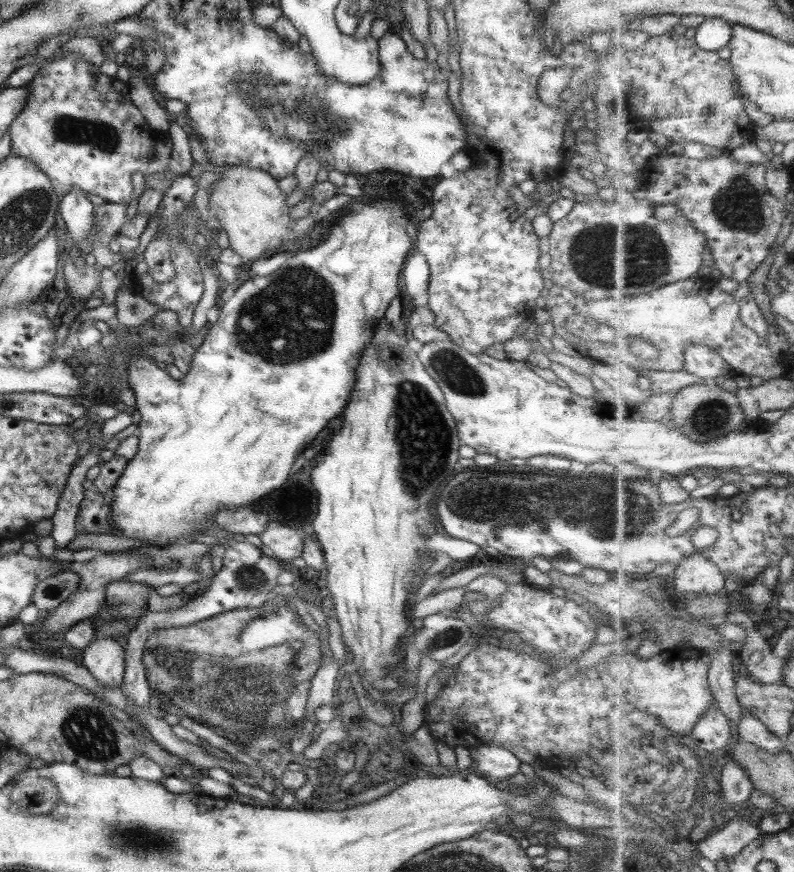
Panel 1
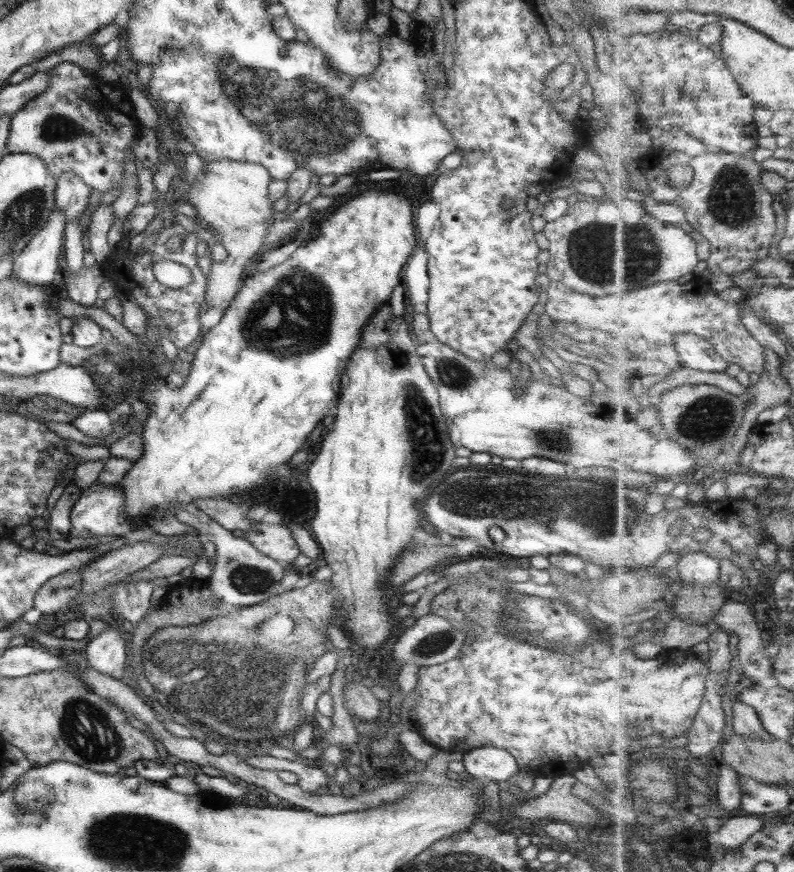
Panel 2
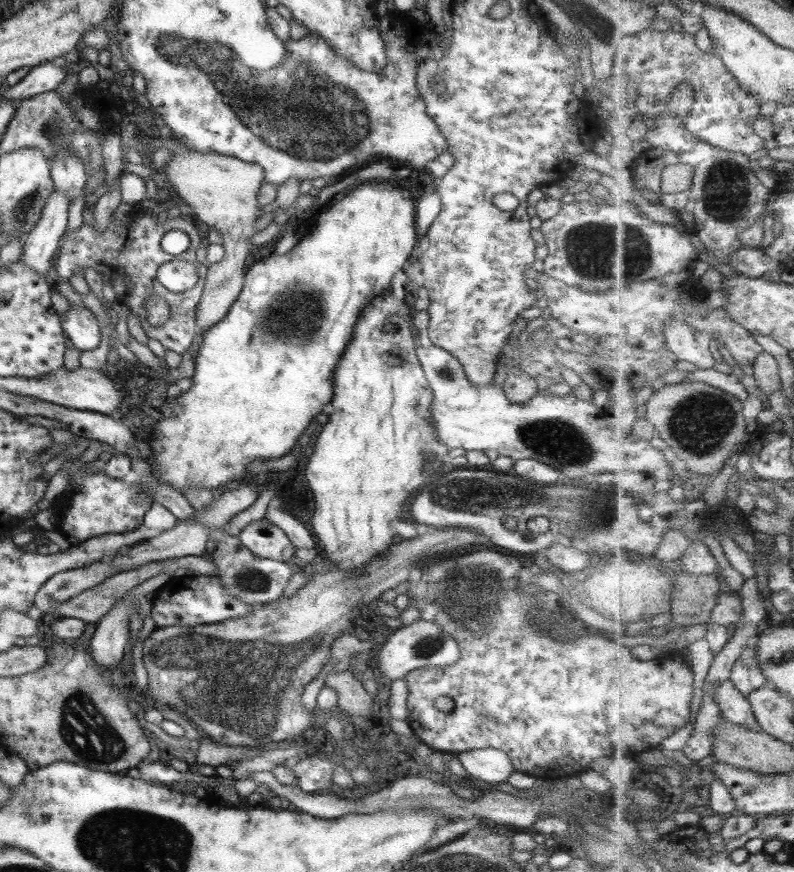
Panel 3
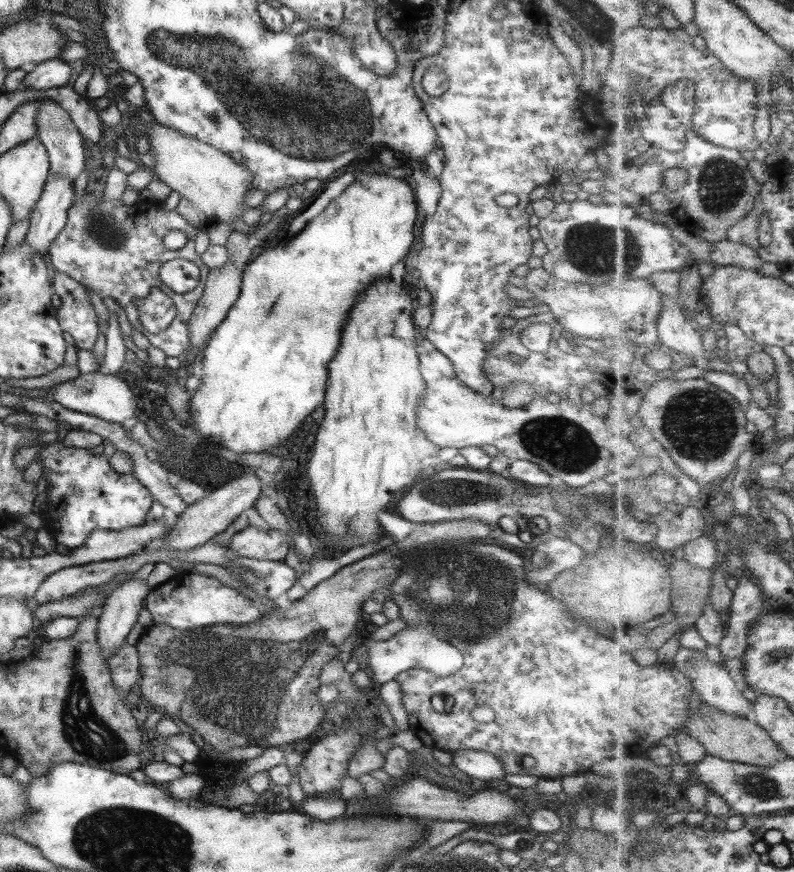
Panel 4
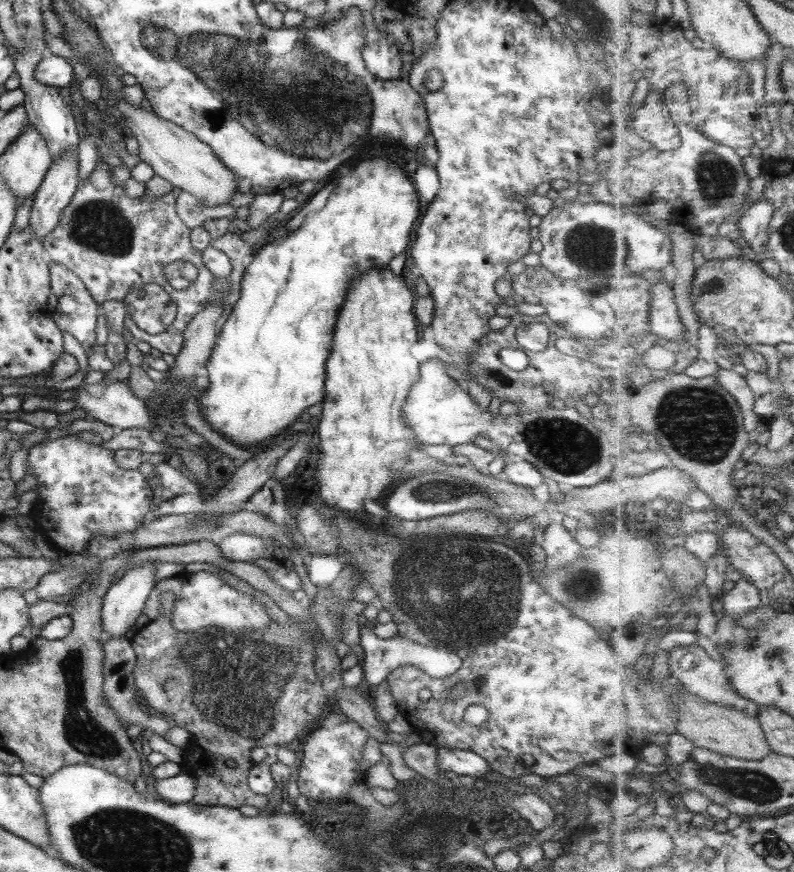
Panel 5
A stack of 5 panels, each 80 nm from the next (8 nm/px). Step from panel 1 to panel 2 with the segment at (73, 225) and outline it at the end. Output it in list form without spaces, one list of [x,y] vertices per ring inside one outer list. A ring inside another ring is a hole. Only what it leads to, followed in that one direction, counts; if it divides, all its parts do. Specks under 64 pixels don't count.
[[[63,171],[56,176],[54,204],[64,212],[65,222],[80,221],[90,189],[73,171]]]

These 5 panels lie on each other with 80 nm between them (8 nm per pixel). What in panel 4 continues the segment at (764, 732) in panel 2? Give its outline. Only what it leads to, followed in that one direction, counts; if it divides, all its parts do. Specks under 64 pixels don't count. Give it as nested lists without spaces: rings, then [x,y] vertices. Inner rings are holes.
[[[680,647],[674,657],[674,666],[692,678],[692,685],[696,692],[701,696],[703,702],[711,708],[717,708],[725,714],[737,716],[737,718],[747,718],[754,721],[756,719],[755,705],[743,694],[743,686],[737,684],[731,674],[721,665],[713,663],[707,659],[705,652],[695,649]]]

